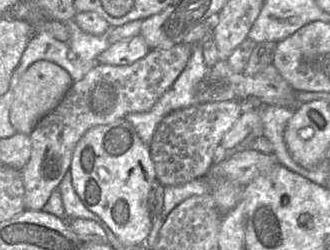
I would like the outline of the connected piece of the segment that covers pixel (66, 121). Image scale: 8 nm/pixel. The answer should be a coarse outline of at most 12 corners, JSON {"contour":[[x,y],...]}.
{"contour":[[194,44],[97,64],[29,135],[26,210],[39,211],[89,129],[146,112]]}

